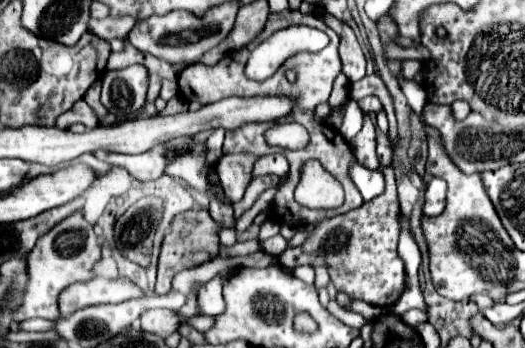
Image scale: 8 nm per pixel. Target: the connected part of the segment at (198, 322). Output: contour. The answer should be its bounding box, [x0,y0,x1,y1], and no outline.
[188,317,216,331]

